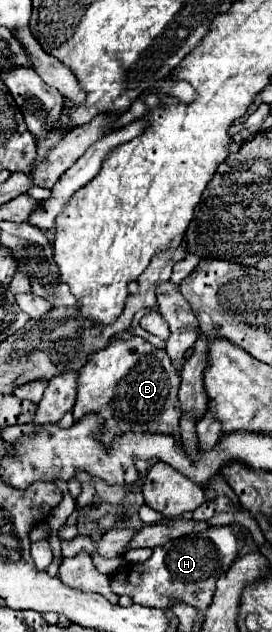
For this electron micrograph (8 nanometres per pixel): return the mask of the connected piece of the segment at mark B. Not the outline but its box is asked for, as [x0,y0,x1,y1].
[73,337,181,447]

